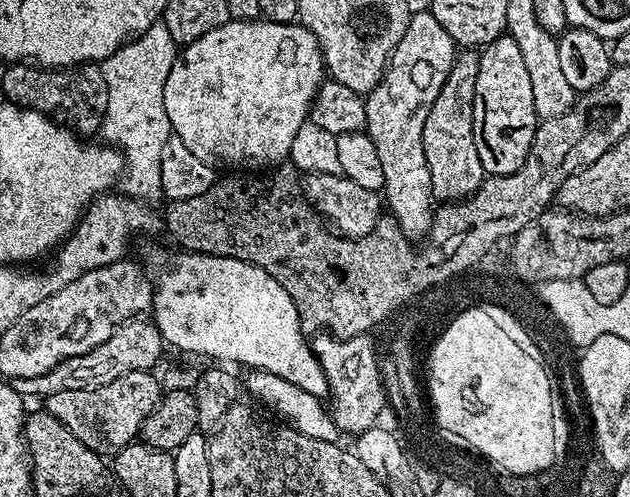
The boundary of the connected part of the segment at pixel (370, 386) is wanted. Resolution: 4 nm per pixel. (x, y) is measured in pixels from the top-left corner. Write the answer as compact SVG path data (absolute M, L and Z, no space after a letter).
M364 335L329 340L318 349L318 358L334 401L332 416L341 432L359 435L377 424L383 407L388 404L380 379L378 347L375 340Z

